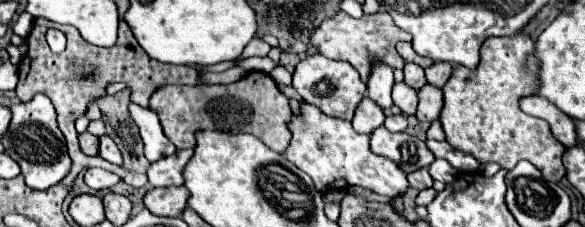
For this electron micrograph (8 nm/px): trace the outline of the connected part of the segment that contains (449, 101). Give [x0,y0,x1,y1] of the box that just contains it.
[440,34,566,182]

